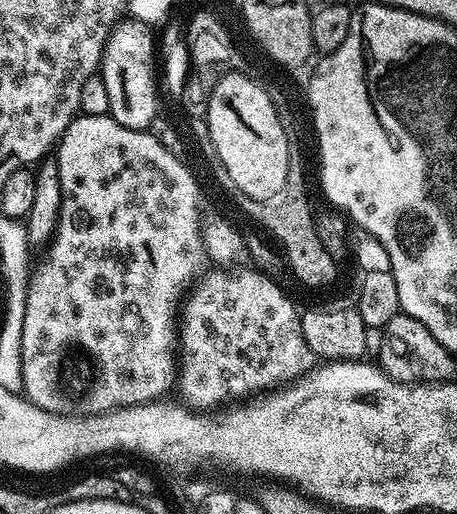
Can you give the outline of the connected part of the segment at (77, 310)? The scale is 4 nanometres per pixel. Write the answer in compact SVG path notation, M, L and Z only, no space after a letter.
M78 115L74 117L71 124L67 127L67 131L61 136L60 141L58 141L55 146L55 160L59 167L59 183L61 184L61 218L57 221L57 232L53 234L51 244L48 246L48 249L50 248L49 258L47 258L45 263L38 269L34 277L32 274L31 280L27 285L29 294L24 294L23 297L25 302L25 314L23 315L23 331L21 332L21 367L23 373L21 387L24 396L35 408L47 411L58 417L76 417L78 419L112 413L117 409L129 409L133 405L146 405L149 401L156 401L164 398L166 394L168 394L165 392L167 392L172 385L174 388L175 382L179 377L178 362L176 360L173 362L173 343L175 347L175 321L173 325L173 316L175 316L176 313L178 316L179 302L186 296L185 288L192 283L193 276L196 275L197 269L204 267L205 257L207 258L205 240L202 237L201 201L197 198L197 193L199 194L197 178L194 177L193 170L183 167L183 163L179 163L179 159L175 159L175 155L171 155L171 151L167 151L167 147L163 147L163 143L159 143L159 139L154 137L152 132L144 129L128 129L127 127L123 127L123 123L119 123L114 117L108 115L102 117Z

